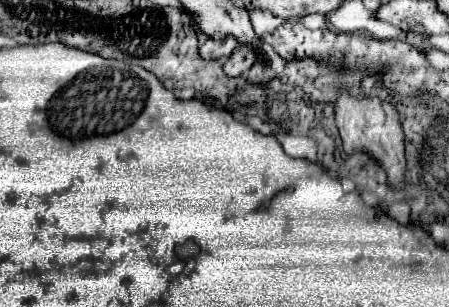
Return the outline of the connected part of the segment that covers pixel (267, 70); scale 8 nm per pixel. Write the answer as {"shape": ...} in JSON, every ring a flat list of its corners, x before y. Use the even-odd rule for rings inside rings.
{"shape":[[256,60,254,62,254,66,250,68,250,72,248,72,248,80,252,82,252,84,264,84,264,82,268,82,270,78,272,78,272,66,268,64,268,62,264,62,264,60]]}

